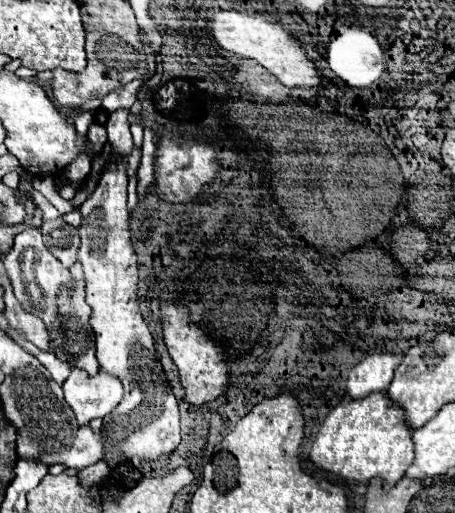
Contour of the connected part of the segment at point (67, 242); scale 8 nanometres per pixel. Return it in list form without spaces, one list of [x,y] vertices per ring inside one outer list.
[[[61,217],[53,221],[43,221],[41,227],[45,247],[65,265],[71,267],[77,261],[77,251],[79,251],[79,235],[77,229],[65,223]]]

